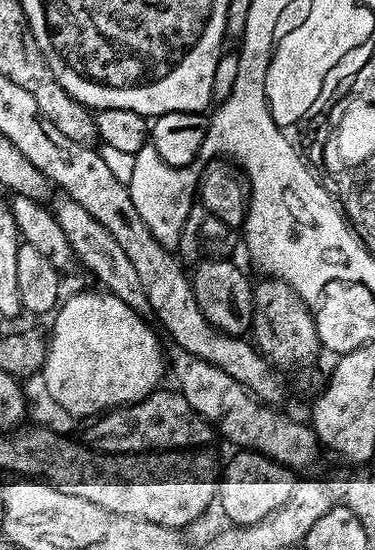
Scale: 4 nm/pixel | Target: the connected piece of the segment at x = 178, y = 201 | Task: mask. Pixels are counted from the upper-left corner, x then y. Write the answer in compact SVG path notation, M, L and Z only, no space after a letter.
M152 144L132 154L133 170L127 176L131 203L135 203L135 211L139 211L139 219L147 223L151 235L167 250L178 248L181 233L184 232L189 220L189 208L195 205L195 186L199 177L189 167L169 165L153 150Z

